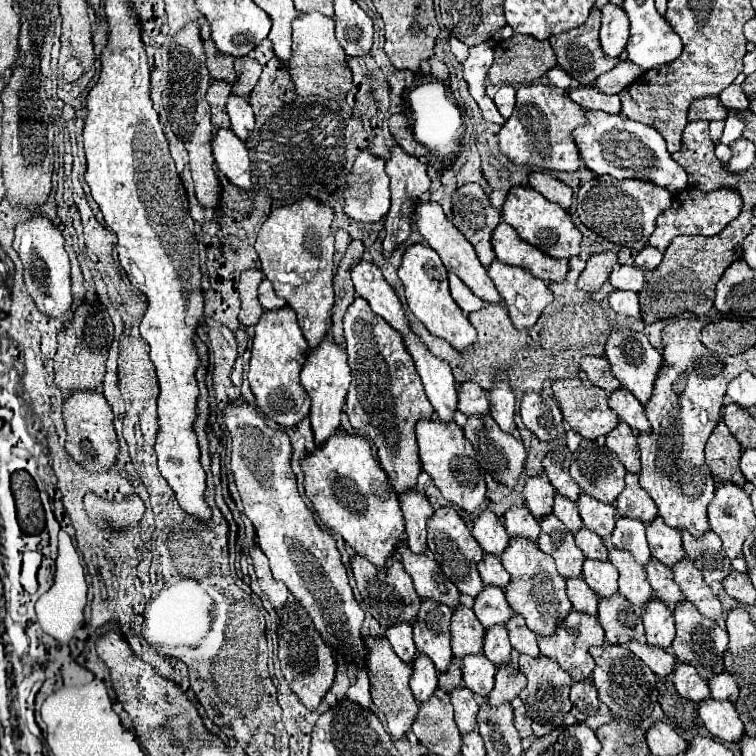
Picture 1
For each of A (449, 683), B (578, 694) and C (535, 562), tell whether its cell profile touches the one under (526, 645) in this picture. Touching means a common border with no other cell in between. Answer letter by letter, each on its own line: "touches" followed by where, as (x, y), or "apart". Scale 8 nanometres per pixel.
A: apart
B: apart
C: touches (525, 623)

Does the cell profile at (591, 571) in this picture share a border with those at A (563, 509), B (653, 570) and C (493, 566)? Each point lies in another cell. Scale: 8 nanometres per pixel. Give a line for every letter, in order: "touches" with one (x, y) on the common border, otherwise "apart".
A: apart
B: apart
C: apart

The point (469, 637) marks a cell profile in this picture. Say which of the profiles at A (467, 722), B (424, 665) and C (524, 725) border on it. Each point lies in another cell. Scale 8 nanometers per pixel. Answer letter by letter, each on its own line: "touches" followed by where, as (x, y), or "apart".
A: apart
B: apart
C: apart

